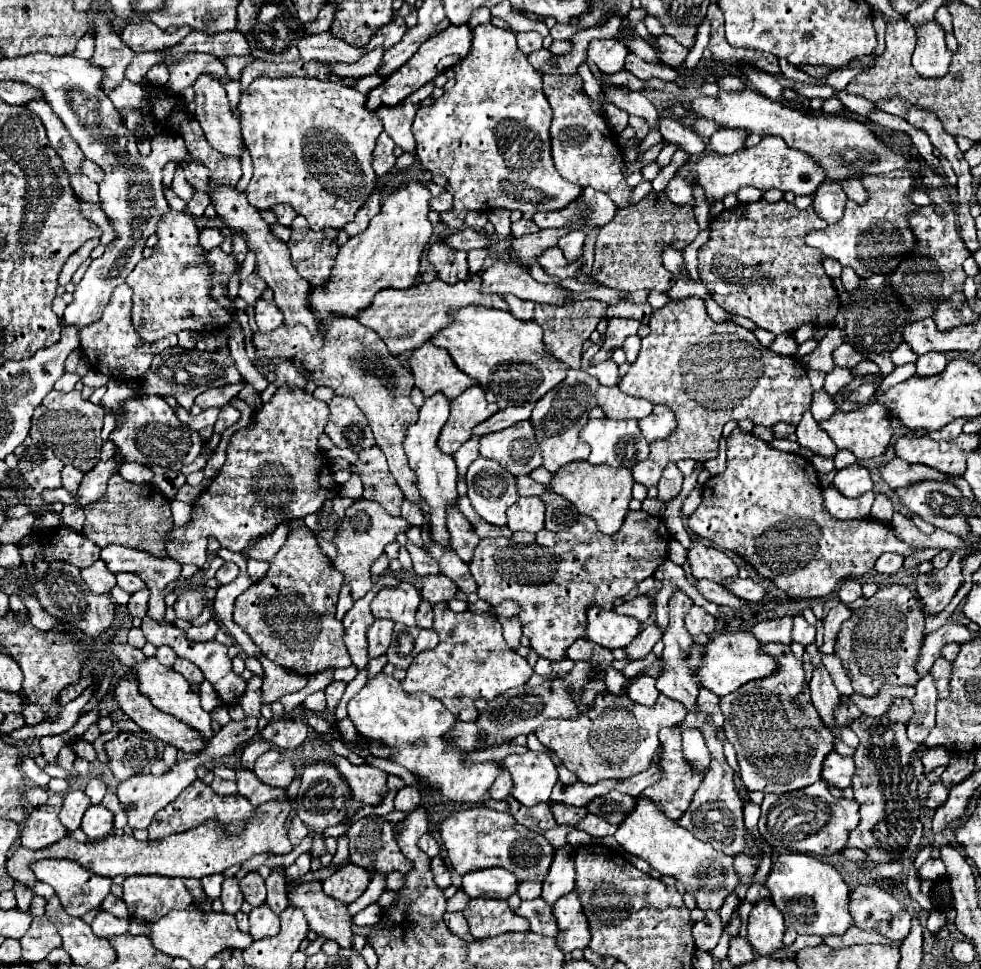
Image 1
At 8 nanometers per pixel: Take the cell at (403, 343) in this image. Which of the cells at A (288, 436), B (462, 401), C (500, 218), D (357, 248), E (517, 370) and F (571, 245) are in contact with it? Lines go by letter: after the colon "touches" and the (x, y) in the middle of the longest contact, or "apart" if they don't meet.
A: apart
B: apart
C: apart
D: touches (382, 289)
E: touches (464, 307)
F: apart

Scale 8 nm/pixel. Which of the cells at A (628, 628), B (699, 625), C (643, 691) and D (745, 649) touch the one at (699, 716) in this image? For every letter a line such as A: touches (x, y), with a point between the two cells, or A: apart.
A: apart
B: apart
C: apart
D: touches (710, 691)

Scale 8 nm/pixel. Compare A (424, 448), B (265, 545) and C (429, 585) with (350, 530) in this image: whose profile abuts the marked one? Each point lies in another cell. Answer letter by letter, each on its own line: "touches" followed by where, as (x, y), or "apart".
A: apart
B: apart
C: apart

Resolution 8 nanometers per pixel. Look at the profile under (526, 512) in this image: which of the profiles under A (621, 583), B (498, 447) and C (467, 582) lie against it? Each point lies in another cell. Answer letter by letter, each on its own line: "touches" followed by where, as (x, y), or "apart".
A: touches (528, 531)
B: apart
C: apart

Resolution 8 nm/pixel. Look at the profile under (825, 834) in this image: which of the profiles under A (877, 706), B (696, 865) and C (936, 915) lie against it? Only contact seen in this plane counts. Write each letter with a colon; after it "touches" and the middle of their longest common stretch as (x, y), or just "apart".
A: apart
B: apart
C: apart

